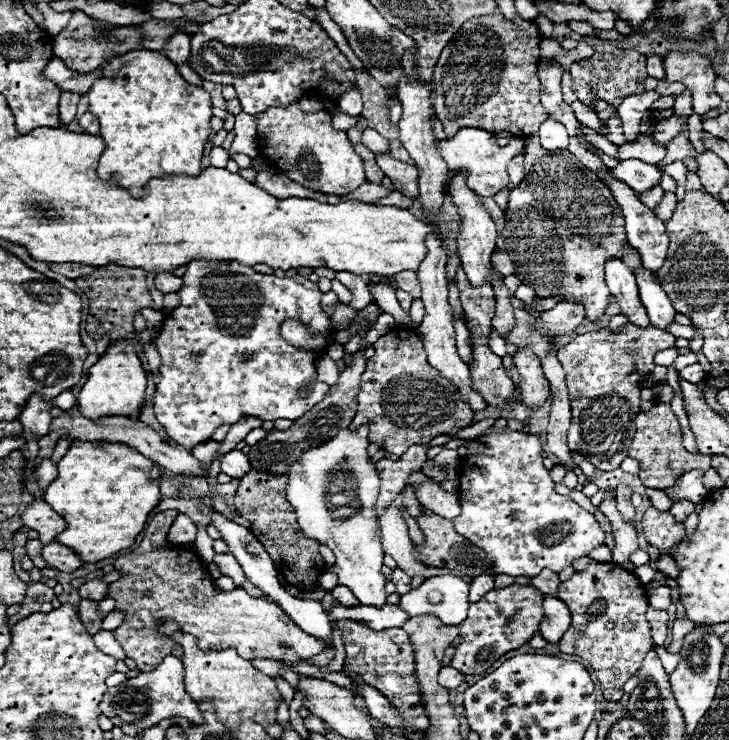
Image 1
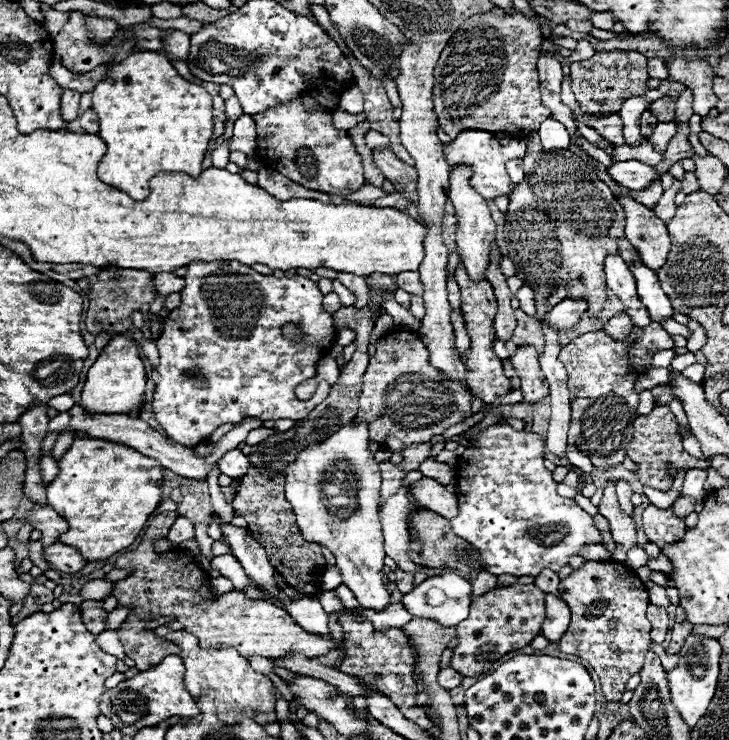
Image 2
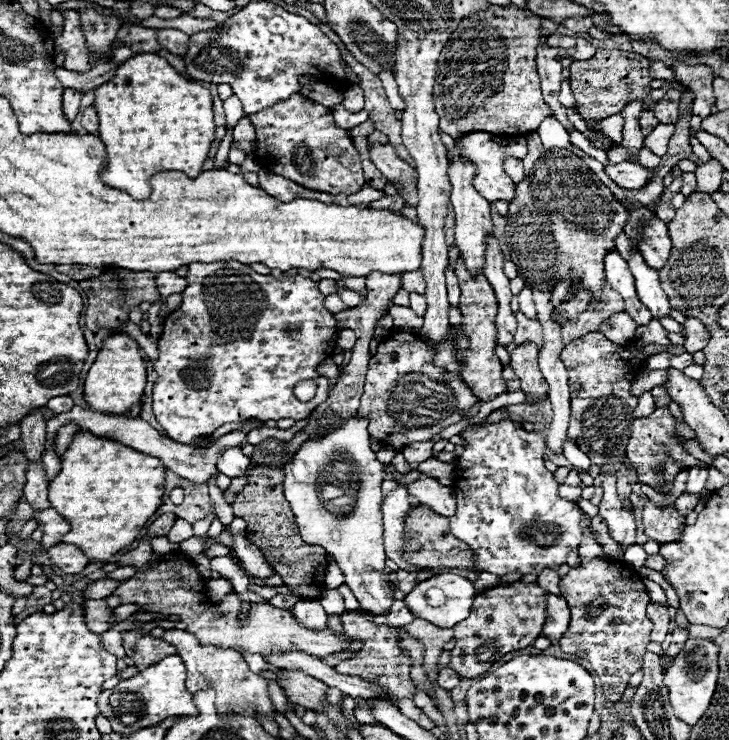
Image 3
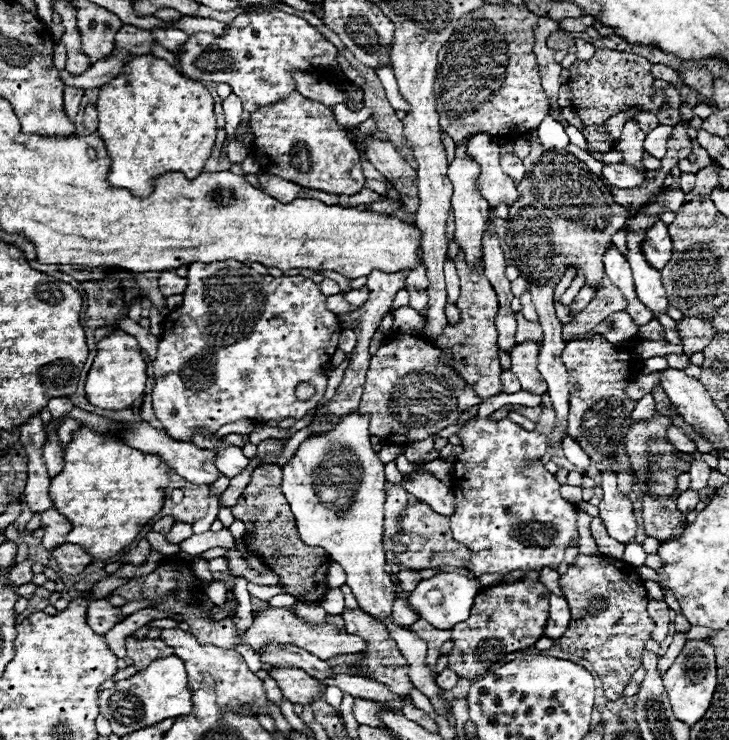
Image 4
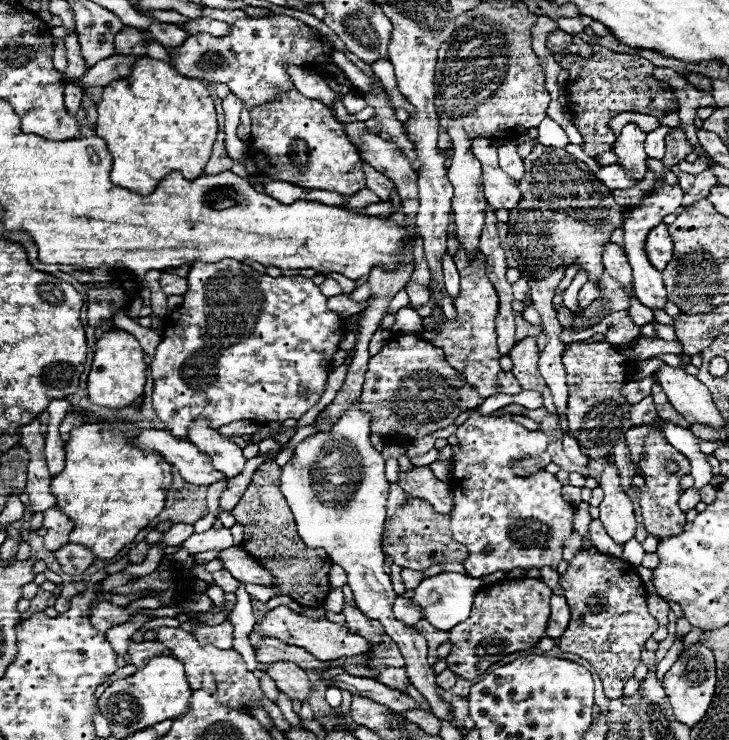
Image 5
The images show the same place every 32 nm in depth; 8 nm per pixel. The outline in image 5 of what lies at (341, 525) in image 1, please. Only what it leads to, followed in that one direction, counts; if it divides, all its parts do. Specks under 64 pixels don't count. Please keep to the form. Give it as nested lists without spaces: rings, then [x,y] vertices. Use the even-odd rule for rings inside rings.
[[[352,406],[330,432],[318,432],[300,442],[290,462],[282,468],[280,490],[294,512],[298,534],[304,544],[310,548],[324,548],[332,562],[346,570],[356,606],[368,618],[384,624],[384,630],[406,658],[408,678],[426,696],[434,716],[452,720],[452,706],[444,700],[444,690],[436,686],[436,674],[426,662],[426,640],[412,626],[400,624],[392,616],[396,594],[390,576],[384,572],[382,552],[388,480],[384,474],[384,460],[370,444],[368,412],[360,412],[360,406]]]

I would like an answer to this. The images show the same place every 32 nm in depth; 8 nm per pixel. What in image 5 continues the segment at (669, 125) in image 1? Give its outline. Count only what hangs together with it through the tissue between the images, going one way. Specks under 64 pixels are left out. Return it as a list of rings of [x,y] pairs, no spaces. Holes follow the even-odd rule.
[[[658,126],[656,130],[648,132],[644,148],[646,148],[646,154],[650,158],[662,160],[662,156],[664,156],[664,136],[668,136],[668,132],[670,132],[668,126]]]

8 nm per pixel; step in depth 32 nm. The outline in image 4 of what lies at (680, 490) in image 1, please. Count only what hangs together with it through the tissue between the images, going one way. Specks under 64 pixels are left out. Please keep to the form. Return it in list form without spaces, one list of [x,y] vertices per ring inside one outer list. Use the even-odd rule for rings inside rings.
[[[696,458],[696,462],[692,464],[692,470],[690,470],[690,490],[700,492],[702,488],[706,488],[708,478],[710,478],[710,466]]]

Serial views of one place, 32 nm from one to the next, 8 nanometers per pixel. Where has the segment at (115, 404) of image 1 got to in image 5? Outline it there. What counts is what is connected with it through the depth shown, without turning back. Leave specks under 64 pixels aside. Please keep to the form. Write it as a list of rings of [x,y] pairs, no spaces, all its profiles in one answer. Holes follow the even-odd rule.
[[[112,330],[104,334],[96,342],[96,354],[86,382],[88,398],[92,400],[92,404],[106,408],[126,408],[136,398],[142,396],[144,384],[146,384],[146,362],[138,340],[124,330]]]

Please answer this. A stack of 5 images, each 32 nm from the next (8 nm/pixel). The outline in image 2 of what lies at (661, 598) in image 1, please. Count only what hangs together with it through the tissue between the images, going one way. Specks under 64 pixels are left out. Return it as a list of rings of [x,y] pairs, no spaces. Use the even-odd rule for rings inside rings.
[[[646,582],[646,588],[648,588],[648,594],[650,594],[650,604],[654,604],[658,608],[668,608],[670,606],[666,588],[662,588],[662,586],[654,584],[654,582]]]

